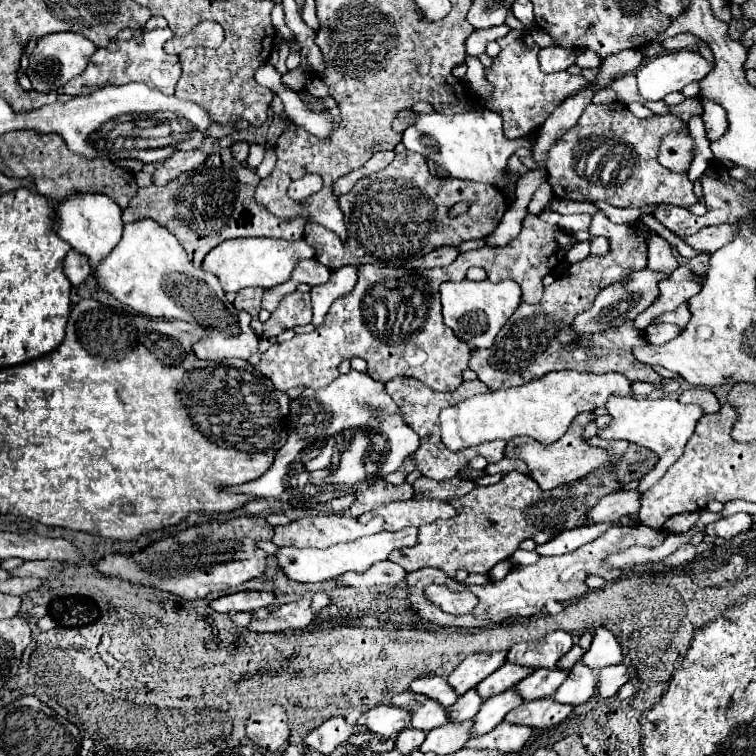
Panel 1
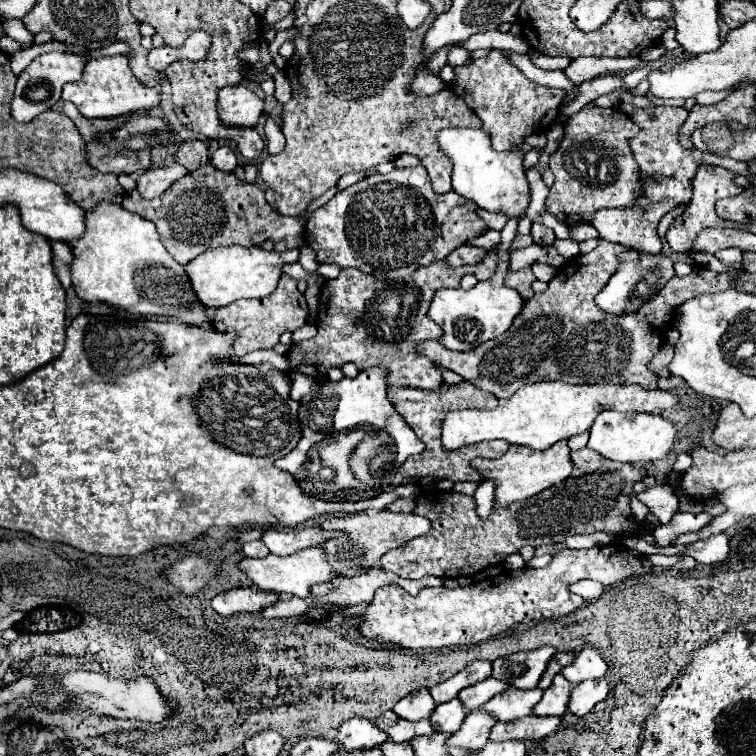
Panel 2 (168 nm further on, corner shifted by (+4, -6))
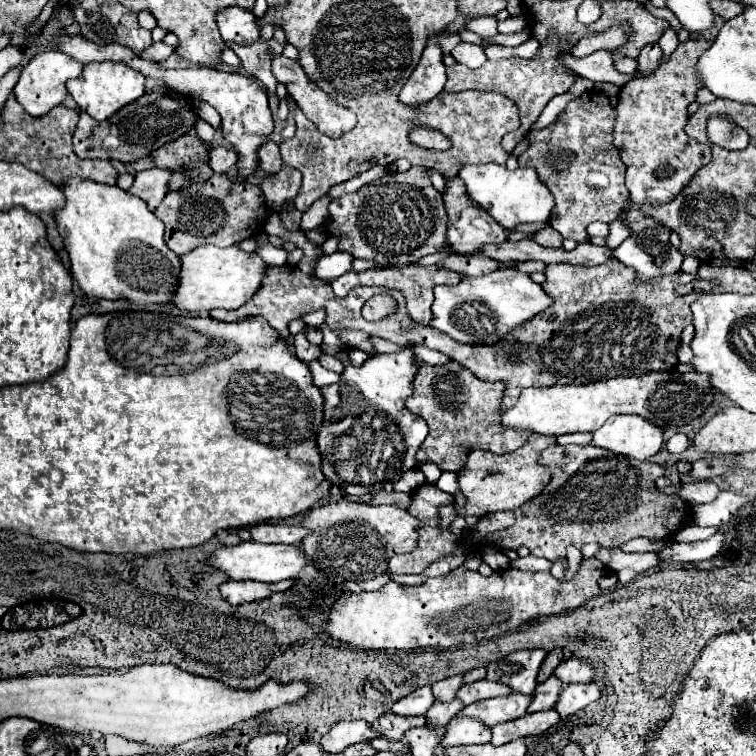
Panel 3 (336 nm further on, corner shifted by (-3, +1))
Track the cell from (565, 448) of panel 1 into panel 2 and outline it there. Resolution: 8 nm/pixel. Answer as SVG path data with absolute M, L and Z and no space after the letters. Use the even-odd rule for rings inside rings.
M560 440L558 444L552 444L550 448L546 448L546 452L534 452L532 448L526 448L526 446L510 446L510 450L498 460L486 460L486 458L472 460L472 468L478 470L484 480L492 480L496 484L494 506L500 508L500 506L536 496L544 488L550 488L562 482L564 478L570 476L572 462L570 462L570 448L566 446L566 440Z

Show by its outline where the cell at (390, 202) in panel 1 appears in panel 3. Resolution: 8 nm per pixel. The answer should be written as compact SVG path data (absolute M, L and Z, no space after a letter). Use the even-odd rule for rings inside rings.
M411 167L405 173L387 173L381 181L367 183L357 193L333 199L323 229L327 235L339 237L337 251L375 261L381 267L405 267L425 255L449 249L447 223L443 195L431 185L429 169Z

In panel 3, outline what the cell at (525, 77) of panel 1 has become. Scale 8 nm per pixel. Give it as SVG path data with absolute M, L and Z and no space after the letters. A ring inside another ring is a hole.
M551 33L541 44L539 55L533 59L519 59L519 57L509 57L509 59L499 59L499 61L485 61L485 65L477 67L477 69L469 69L461 63L447 67L447 83L445 83L445 91L463 91L463 89L481 89L481 91L501 91L505 93L509 99L515 101L515 105L519 107L519 117L521 117L521 127L509 135L503 137L503 149L507 153L513 153L515 145L527 135L529 127L537 121L539 113L543 111L543 107L559 93L565 93L577 79L577 73L559 65L557 63L557 55L560 55L559 39L555 37L555 33Z

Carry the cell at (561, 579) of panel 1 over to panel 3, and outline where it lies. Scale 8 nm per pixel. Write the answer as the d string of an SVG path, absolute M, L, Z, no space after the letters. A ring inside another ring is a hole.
M595 557L583 559L573 579L561 581L549 571L505 569L483 577L477 571L457 567L453 573L427 579L419 587L385 583L379 591L345 593L329 611L325 631L357 649L401 649L425 647L451 649L475 645L483 639L507 633L535 615L559 615L581 607L599 593L597 579L609 569Z

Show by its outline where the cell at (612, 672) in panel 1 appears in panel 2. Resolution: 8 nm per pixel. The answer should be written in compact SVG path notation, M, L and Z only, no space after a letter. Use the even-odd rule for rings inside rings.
M604 678L586 680L572 688L568 712L572 712L574 716L586 716L598 702L602 702L608 696L608 692L610 692L610 686Z

